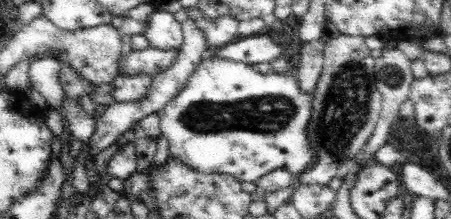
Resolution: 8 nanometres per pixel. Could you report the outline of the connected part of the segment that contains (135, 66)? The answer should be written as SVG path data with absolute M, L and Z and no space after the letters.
M180 46L166 51L148 47L142 50L130 50L127 54L120 56L117 65L120 77L124 75L149 75L156 77L158 73L166 71L174 59L178 57Z

